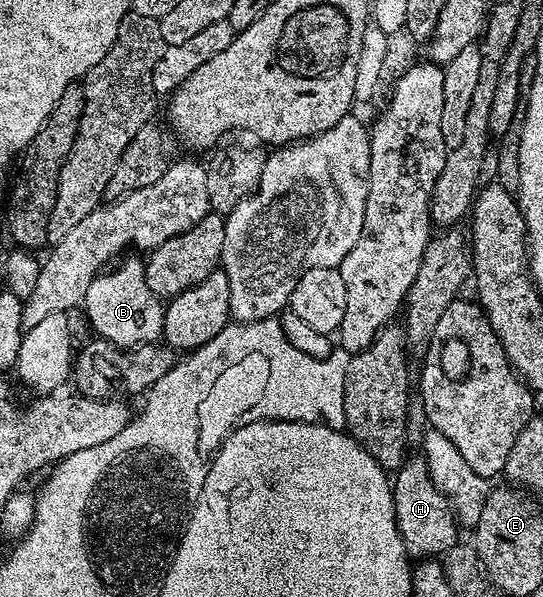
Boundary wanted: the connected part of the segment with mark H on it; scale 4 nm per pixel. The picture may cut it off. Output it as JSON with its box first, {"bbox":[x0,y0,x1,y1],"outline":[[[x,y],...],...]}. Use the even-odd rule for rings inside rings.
{"bbox":[392,453,458,561],"outline":[[[416,453],[413,459],[412,456],[405,458],[395,475],[392,483],[394,513],[398,533],[402,537],[402,545],[406,549],[409,560],[419,561],[443,556],[445,551],[456,546],[458,542],[458,536],[456,536],[458,524],[444,494],[437,489],[434,481],[430,481],[428,465],[423,454]]]}

